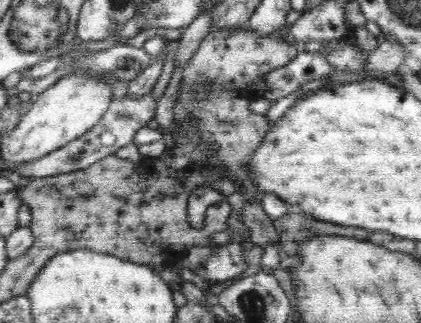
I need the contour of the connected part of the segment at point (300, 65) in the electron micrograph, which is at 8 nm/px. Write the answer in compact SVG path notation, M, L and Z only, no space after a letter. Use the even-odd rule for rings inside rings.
M323 50L311 53L299 51L286 65L274 68L265 74L267 89L263 97L271 102L297 92L303 84L328 76L332 73L331 63Z

